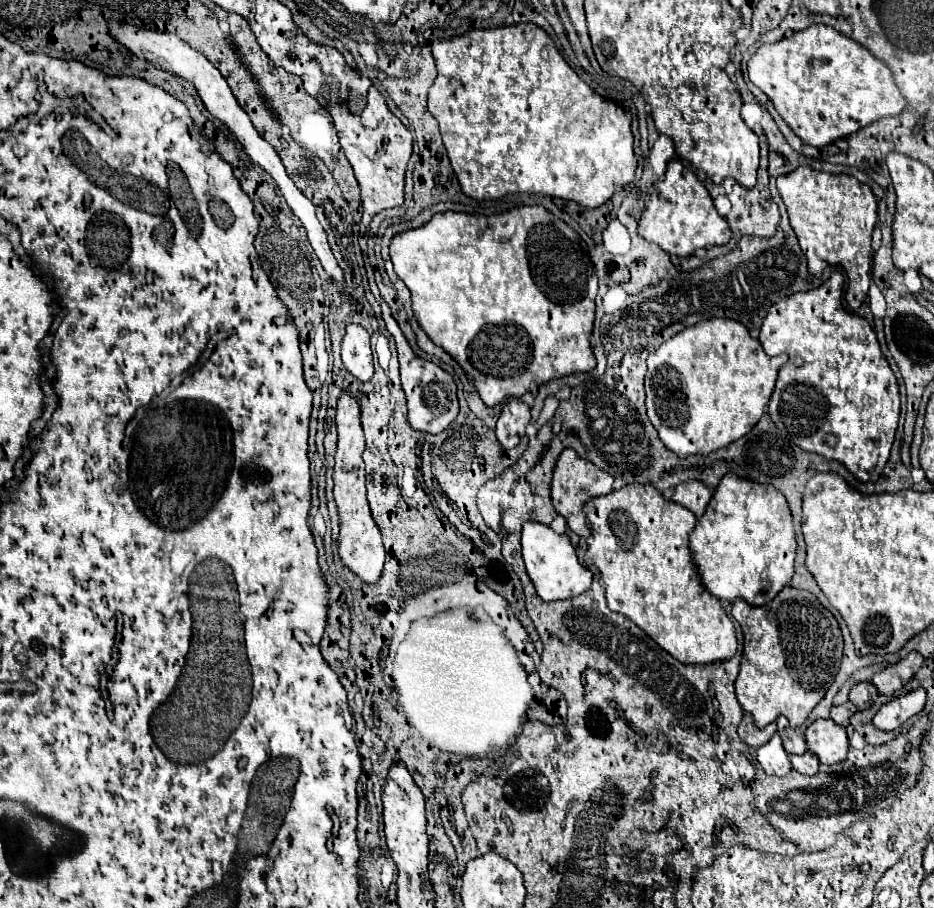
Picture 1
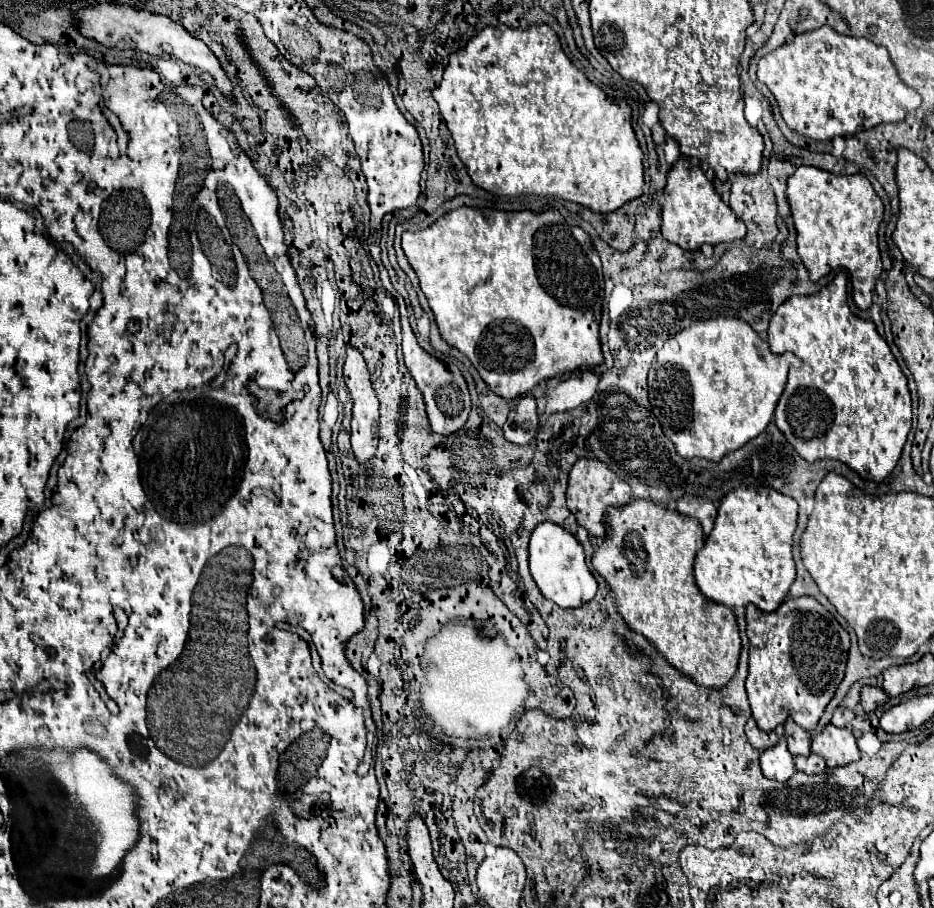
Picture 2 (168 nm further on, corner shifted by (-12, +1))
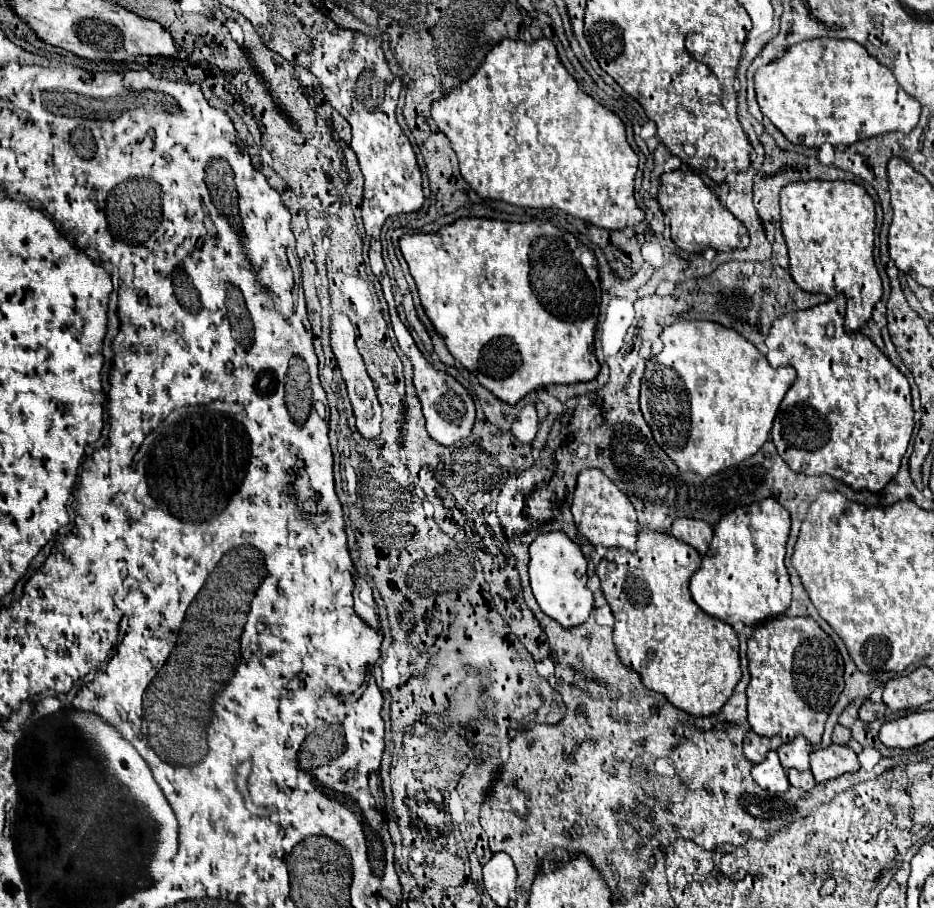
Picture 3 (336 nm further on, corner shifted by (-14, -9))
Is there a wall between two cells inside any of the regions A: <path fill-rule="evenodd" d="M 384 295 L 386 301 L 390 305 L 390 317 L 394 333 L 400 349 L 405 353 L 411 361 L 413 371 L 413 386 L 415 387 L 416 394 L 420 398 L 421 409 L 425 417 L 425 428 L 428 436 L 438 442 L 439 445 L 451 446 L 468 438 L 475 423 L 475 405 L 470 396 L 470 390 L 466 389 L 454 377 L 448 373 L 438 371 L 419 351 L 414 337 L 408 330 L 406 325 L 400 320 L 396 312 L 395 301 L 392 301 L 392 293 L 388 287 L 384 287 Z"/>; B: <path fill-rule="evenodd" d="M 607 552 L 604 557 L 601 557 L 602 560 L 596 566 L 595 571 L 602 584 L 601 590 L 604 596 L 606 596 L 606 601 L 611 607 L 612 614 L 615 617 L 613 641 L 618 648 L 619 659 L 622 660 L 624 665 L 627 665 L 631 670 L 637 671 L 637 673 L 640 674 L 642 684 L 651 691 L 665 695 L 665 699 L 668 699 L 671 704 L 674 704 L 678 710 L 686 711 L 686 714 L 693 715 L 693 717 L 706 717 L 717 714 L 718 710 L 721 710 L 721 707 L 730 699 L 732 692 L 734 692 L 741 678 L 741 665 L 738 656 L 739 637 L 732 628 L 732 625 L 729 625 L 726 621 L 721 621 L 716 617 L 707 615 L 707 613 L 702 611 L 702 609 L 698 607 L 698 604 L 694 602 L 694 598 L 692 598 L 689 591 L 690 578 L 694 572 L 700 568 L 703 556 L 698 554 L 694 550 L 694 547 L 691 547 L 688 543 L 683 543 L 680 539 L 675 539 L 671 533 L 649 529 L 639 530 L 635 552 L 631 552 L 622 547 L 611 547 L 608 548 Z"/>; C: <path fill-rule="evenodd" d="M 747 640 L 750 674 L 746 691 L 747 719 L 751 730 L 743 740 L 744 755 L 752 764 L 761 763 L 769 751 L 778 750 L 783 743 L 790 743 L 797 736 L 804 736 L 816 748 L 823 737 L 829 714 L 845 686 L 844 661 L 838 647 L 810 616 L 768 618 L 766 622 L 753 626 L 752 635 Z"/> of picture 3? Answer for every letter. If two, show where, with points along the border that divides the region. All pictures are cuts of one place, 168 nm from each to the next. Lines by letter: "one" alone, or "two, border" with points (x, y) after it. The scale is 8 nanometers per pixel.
A: one
B: one
C: two, border (751, 730), (761, 736), (770, 737), (776, 735), (783, 742)

